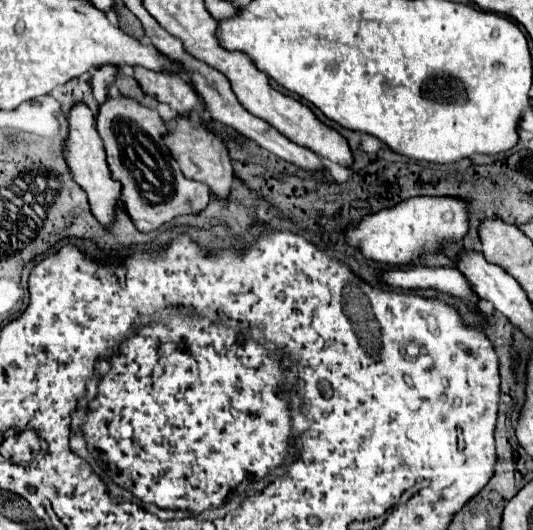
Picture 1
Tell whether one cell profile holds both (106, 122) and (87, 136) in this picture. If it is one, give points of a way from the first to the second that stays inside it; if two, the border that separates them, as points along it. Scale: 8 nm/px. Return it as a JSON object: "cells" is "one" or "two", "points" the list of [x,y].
{"cells":"two","points":[[96,115],[97,132],[99,132],[104,142],[106,161],[109,165],[109,170],[111,171],[113,180],[116,180],[121,185],[121,204]]}

